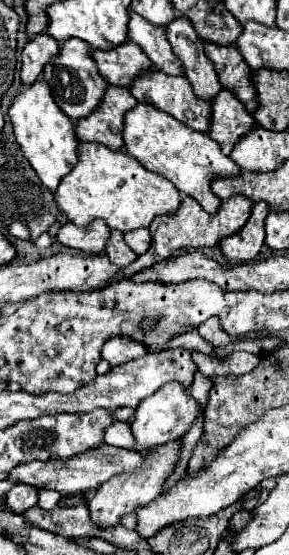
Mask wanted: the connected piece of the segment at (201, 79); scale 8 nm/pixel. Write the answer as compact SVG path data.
M176 18L166 26L166 34L174 54L184 64L186 78L194 92L202 100L212 100L222 90L222 84L212 66L212 60L208 60L204 54L204 42L198 38L192 22L188 22L188 18Z

